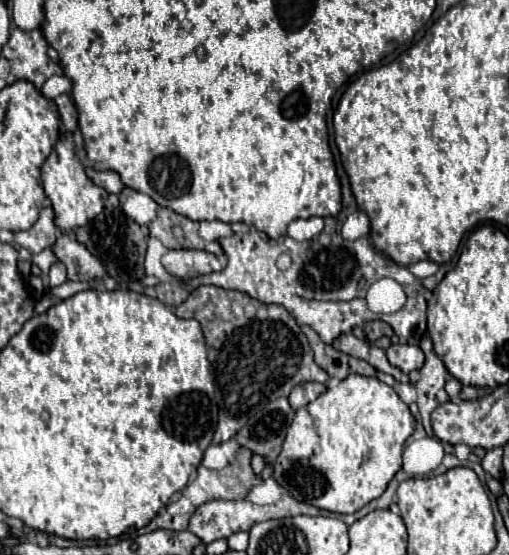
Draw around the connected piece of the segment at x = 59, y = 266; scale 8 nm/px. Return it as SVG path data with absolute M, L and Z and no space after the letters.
M55 261L55 263L51 265L51 271L49 271L49 285L51 285L51 287L57 287L57 285L63 285L65 281L67 281L67 271L65 271L63 263Z

